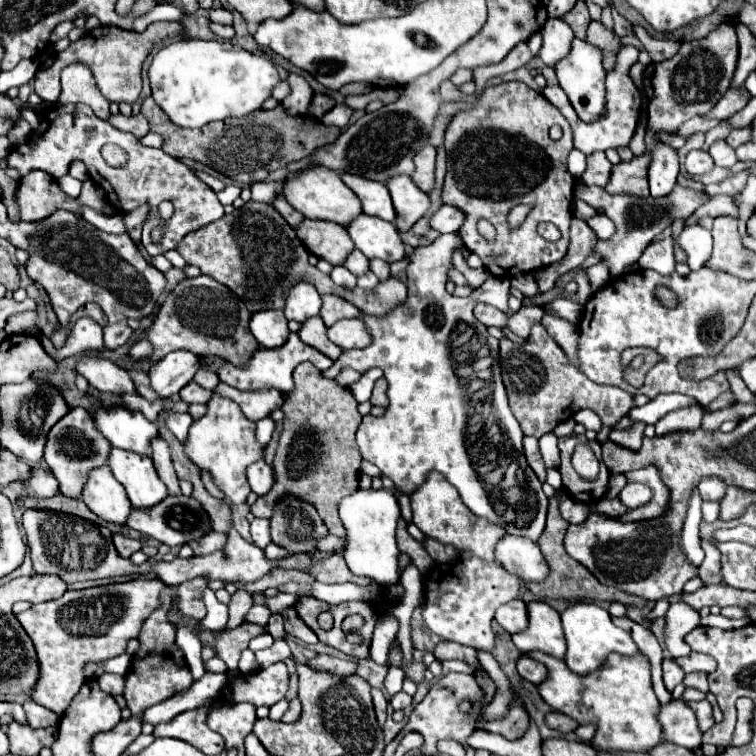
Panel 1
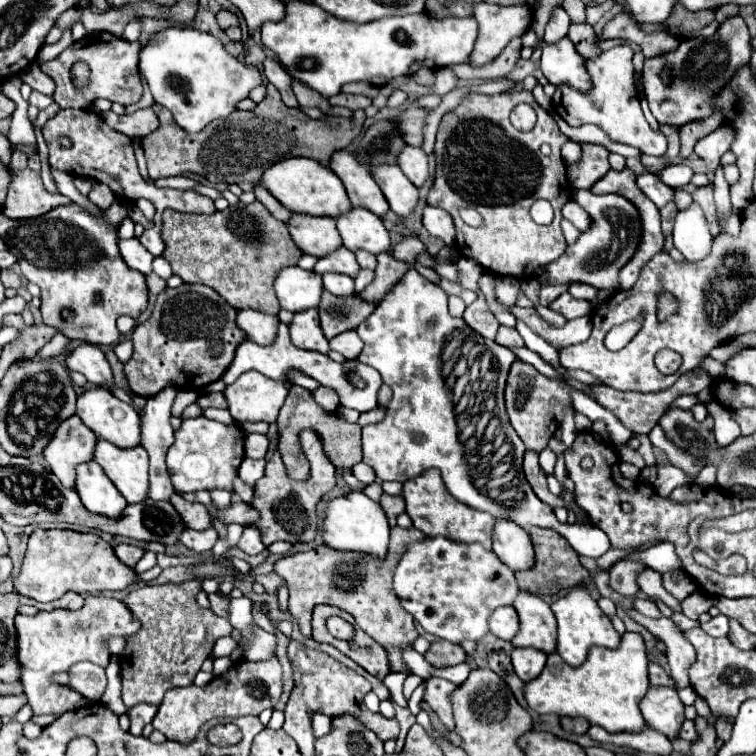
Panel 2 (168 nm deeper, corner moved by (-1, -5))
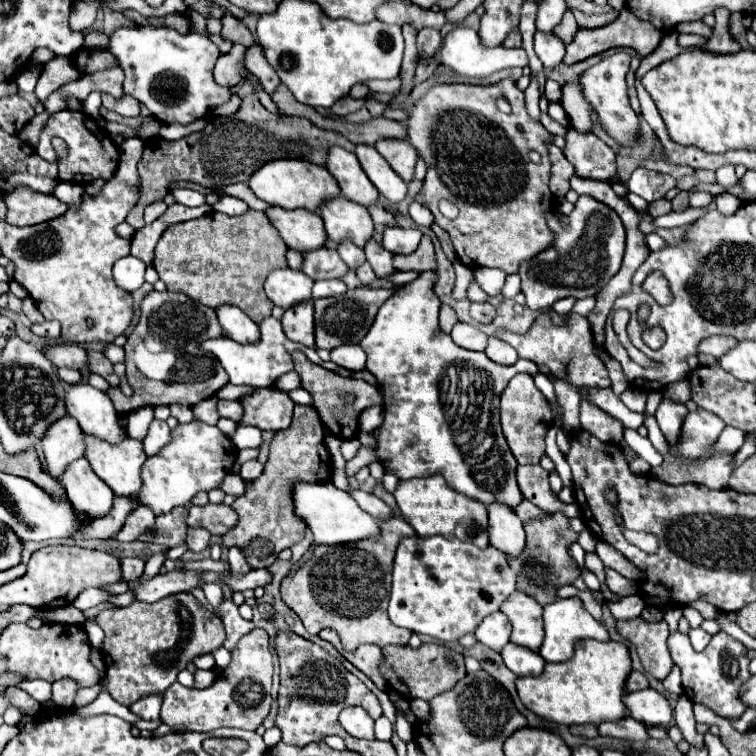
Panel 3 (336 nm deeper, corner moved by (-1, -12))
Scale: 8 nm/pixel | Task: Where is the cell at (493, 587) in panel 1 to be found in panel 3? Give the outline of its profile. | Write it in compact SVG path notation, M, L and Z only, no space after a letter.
M403 538L393 564L393 588L389 598L389 618L395 626L409 628L415 634L427 634L441 642L457 642L465 634L473 634L485 616L497 612L503 600L515 592L515 574L509 568L507 558L497 548L475 548L469 542L457 538Z

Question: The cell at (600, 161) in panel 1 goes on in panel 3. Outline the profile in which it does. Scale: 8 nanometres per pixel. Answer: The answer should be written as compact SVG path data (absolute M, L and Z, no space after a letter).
M575 130L567 132L565 156L573 164L579 178L589 180L613 180L615 170L615 152L599 140L595 134L581 136Z

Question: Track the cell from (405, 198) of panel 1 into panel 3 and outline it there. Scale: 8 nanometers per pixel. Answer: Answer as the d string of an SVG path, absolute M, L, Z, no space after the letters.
M359 144L355 154L369 180L387 200L401 202L407 196L407 184L403 182L403 178L395 170L391 170L391 166L383 160L383 156L379 156L379 152L373 146Z

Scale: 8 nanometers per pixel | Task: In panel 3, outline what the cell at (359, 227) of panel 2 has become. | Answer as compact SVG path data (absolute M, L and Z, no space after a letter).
M343 196L327 200L321 206L319 216L325 222L327 236L337 244L349 240L359 248L365 248L373 238L373 220L369 210L351 200L343 200Z

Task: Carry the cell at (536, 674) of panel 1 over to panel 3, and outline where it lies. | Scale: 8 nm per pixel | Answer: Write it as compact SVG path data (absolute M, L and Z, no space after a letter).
M511 642L507 644L507 648L501 650L501 656L505 666L519 678L539 676L547 664L537 652L531 652L529 648L519 648L517 644L511 644Z

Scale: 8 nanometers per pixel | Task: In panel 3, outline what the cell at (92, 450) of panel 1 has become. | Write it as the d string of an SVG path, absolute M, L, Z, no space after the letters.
M65 416L57 420L49 430L47 438L43 438L43 454L47 462L47 472L53 478L59 478L67 464L85 456L85 434L79 428L73 416Z

